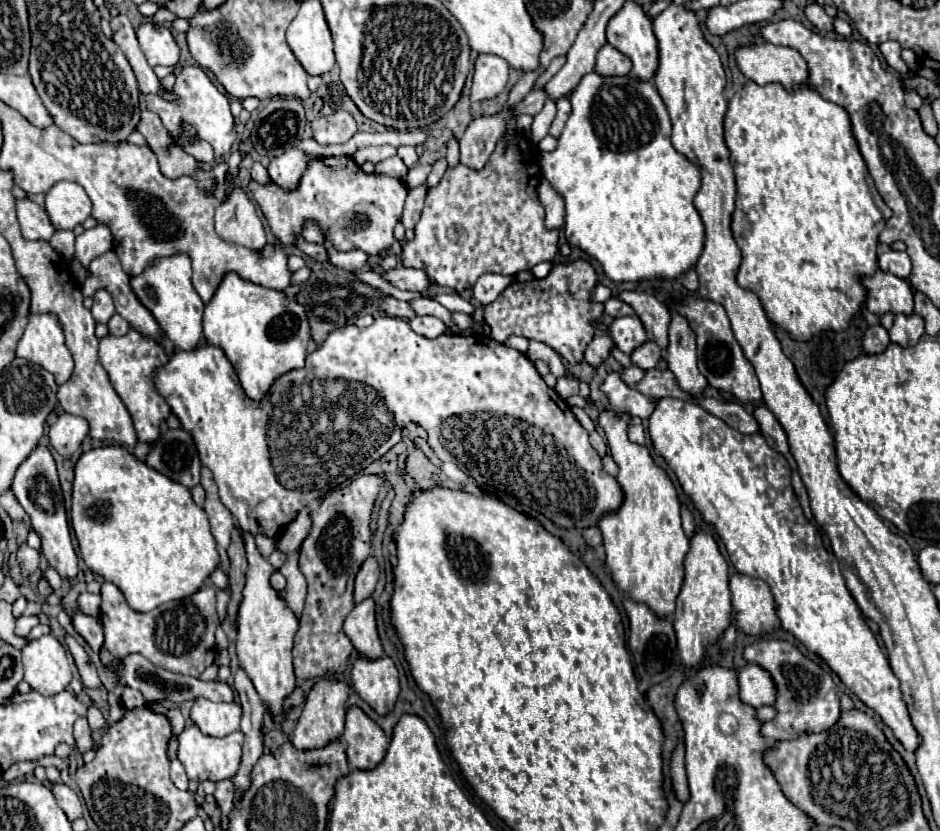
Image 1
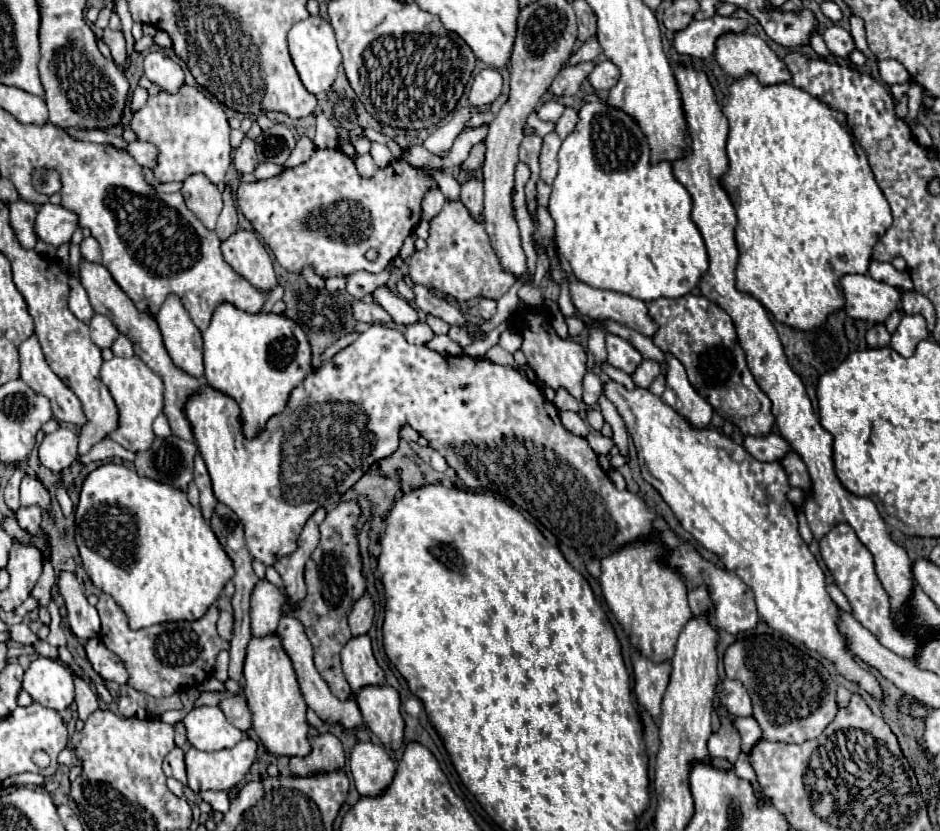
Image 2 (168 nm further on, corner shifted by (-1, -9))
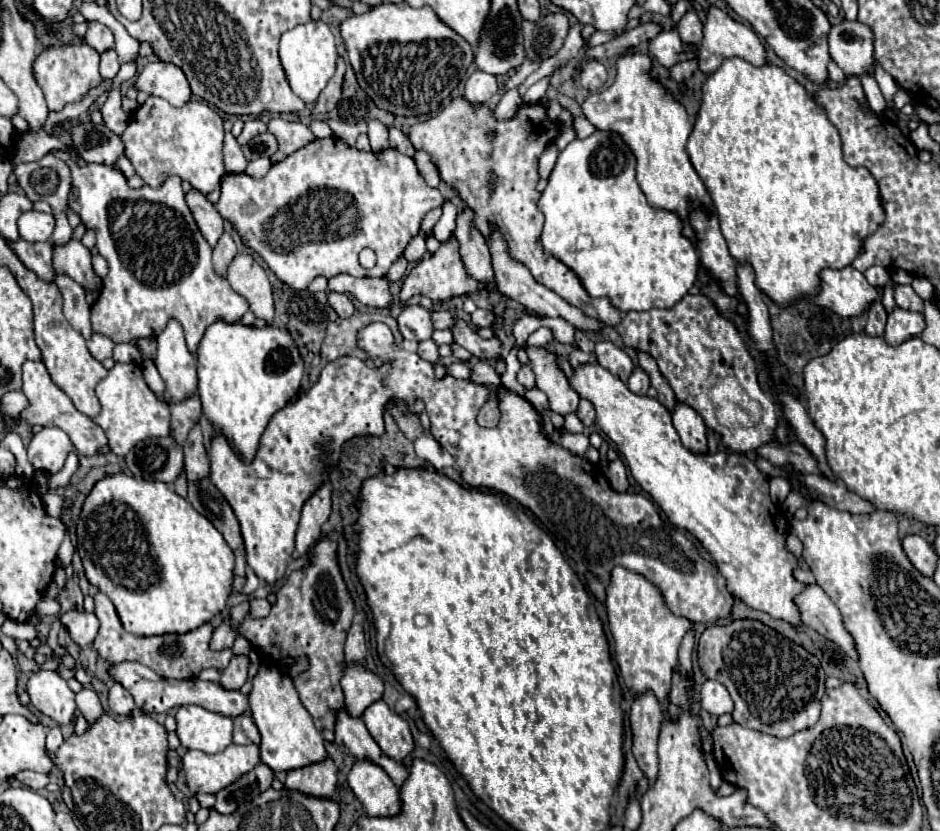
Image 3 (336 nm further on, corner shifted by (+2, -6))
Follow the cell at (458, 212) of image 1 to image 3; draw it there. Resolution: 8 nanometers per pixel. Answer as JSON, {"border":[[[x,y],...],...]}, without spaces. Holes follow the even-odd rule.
{"border":[[[451,236],[449,240],[445,240],[441,244],[441,248],[435,254],[419,260],[417,266],[411,268],[411,272],[405,276],[403,290],[401,290],[401,304],[405,304],[415,294],[429,296],[431,300],[449,300],[455,296],[483,292],[487,288],[489,288],[489,284],[479,284],[477,280],[471,280],[471,276],[467,276],[467,268],[463,268],[463,260],[459,256],[459,242],[455,240],[455,236]]]}

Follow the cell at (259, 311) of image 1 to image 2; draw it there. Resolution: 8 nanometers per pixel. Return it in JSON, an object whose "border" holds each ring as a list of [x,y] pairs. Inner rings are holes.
{"border":[[[222,303],[214,315],[210,327],[202,333],[204,337],[204,377],[206,383],[220,391],[226,397],[232,397],[240,407],[240,431],[246,439],[254,439],[262,433],[266,427],[266,421],[272,415],[278,415],[286,409],[288,397],[294,387],[298,387],[306,375],[312,371],[310,367],[310,345],[304,335],[304,331],[284,315],[274,313],[256,313],[246,315],[244,311],[238,311],[230,303]]]}

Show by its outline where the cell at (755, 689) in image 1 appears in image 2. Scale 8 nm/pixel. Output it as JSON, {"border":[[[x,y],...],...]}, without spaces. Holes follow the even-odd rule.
{"border":[[[724,679],[722,681],[722,695],[720,695],[720,705],[726,709],[728,715],[734,717],[750,717],[752,715],[752,703],[746,691],[742,691],[742,683]]]}

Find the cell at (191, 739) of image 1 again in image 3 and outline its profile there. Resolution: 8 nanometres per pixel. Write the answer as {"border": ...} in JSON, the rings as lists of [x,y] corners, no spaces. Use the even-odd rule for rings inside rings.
{"border":[[[229,744],[223,752],[219,754],[205,754],[201,750],[187,750],[183,756],[183,772],[189,790],[195,792],[207,792],[207,794],[217,794],[231,782],[235,782],[239,776],[247,774],[259,764],[259,748],[255,744],[239,746],[239,744]]]}

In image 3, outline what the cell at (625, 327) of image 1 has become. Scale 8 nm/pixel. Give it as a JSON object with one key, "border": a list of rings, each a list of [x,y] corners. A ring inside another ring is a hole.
{"border":[[[599,340],[595,344],[595,356],[597,356],[597,362],[605,370],[615,374],[623,382],[627,382],[627,378],[631,376],[631,370],[633,370],[633,360],[629,358],[629,354],[623,348],[615,346],[611,340]]]}

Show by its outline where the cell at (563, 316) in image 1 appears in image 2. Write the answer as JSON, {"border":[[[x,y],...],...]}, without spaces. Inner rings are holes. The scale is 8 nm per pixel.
{"border":[[[538,309],[532,313],[518,315],[516,325],[520,327],[522,337],[524,337],[522,351],[528,359],[528,367],[536,373],[536,377],[544,385],[552,387],[554,391],[566,389],[572,397],[580,399],[582,397],[582,379],[586,375],[586,351],[578,343],[572,343],[572,341],[558,337],[556,331],[550,327],[548,315]]]}

